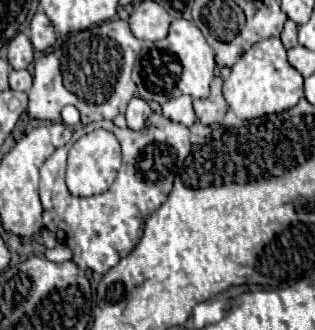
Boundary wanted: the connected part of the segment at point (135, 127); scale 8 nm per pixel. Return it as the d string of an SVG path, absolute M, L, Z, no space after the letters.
M134 97L130 103L128 103L128 109L126 109L126 121L128 121L128 127L132 131L140 131L144 125L146 125L146 119L150 117L152 109L150 105L140 99L140 97Z

